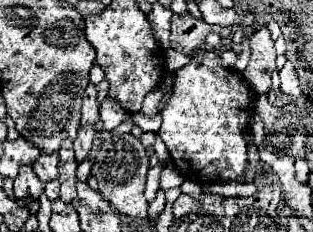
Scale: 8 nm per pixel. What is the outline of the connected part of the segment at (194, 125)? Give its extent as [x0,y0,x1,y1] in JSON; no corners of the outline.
[157,50,257,184]

